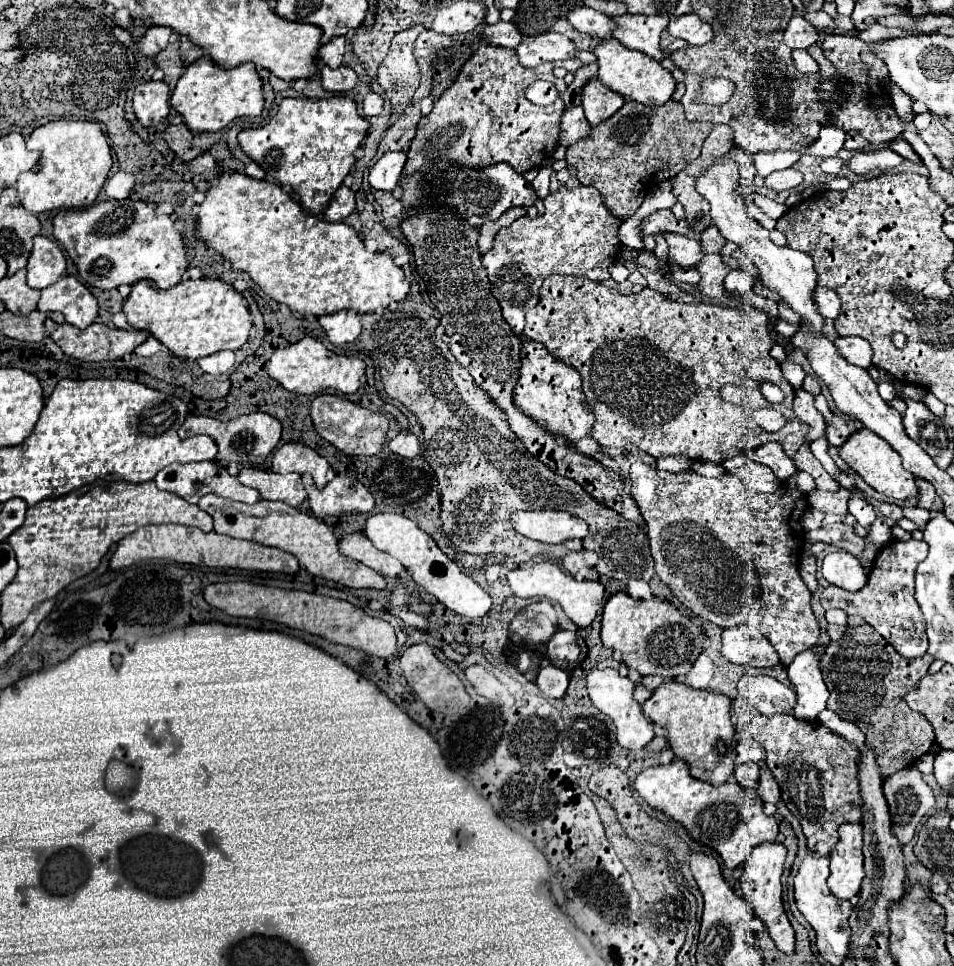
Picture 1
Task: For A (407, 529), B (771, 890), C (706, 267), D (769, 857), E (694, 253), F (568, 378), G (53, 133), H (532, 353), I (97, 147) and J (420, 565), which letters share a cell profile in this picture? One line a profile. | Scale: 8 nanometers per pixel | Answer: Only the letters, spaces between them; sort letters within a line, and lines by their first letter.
A J
B D
C
E
F H
G I

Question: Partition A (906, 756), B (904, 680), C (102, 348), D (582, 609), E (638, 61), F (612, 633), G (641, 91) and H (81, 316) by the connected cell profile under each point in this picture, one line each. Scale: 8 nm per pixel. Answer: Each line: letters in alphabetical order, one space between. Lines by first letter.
A B
C
D
E G
F
H

